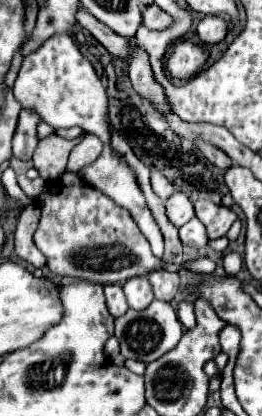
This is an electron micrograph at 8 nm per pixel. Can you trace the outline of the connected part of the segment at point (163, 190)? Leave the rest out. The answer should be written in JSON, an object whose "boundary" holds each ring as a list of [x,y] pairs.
{"boundary":[[[155,169],[151,171],[150,181],[153,191],[155,191],[163,201],[165,201],[165,199],[169,199],[169,197],[175,193],[173,183],[171,183],[171,181],[167,181],[167,179],[165,179],[165,177]]]}

